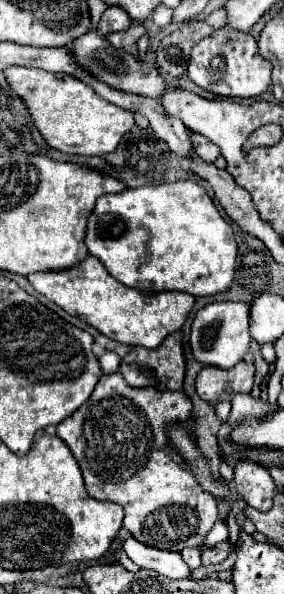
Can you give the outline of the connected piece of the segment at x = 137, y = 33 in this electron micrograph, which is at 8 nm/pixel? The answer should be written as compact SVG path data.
M135 23L135 25L131 25L127 31L111 33L111 35L107 35L105 39L107 39L111 45L115 45L115 47L129 47L129 45L137 43L137 39L139 39L143 33L145 33L145 27L143 27L141 23Z

